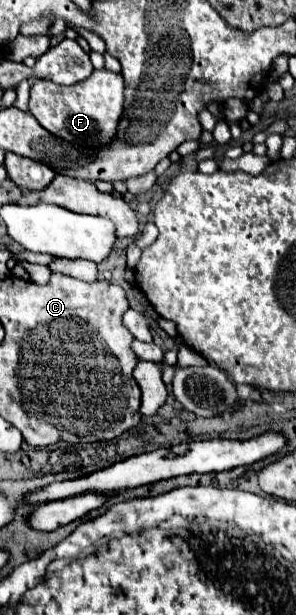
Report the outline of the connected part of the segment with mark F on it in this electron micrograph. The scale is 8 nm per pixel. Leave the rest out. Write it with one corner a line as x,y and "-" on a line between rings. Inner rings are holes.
95,69
87,79
63,87
49,79
39,79
31,87
29,111
53,135
75,143
79,147
103,147
117,135
117,125
123,115
125,83
121,73
109,69

